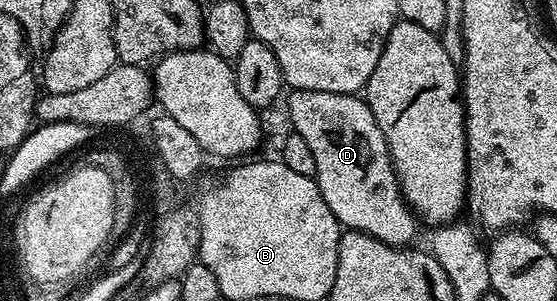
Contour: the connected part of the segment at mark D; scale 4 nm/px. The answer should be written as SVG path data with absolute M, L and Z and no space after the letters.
M292 89L287 97L291 128L310 146L316 183L336 220L345 230L365 233L387 245L411 246L418 217L400 192L388 144L368 102L360 95L305 89Z

